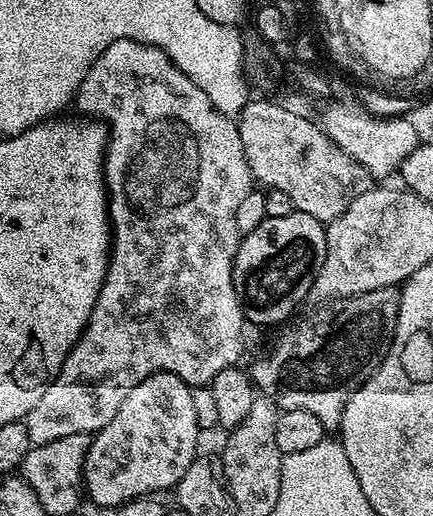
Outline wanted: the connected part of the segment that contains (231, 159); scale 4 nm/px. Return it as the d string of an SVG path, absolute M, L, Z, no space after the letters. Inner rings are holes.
M118 40L110 44L110 46L101 53L97 58L97 62L93 62L89 74L85 74L85 78L81 82L78 92L75 94L73 104L74 107L77 106L83 111L80 113L90 114L92 117L98 118L102 123L109 126L107 133L107 152L103 155L103 178L107 181L105 212L111 221L111 250L105 260L103 285L101 286L101 290L95 294L95 305L89 310L85 330L79 333L78 342L71 345L70 354L66 356L61 370L55 373L55 379L48 383L45 394L41 394L37 403L31 406L30 412L26 413L25 423L29 430L29 438L31 439L32 445L57 442L57 438L66 438L69 434L94 434L100 432L102 428L109 426L109 422L113 422L113 414L117 414L117 410L121 410L121 402L125 402L125 397L129 395L129 390L133 390L133 386L137 386L137 382L145 382L145 378L149 378L155 372L172 372L173 374L177 374L177 378L181 378L189 385L207 386L210 385L213 378L217 378L217 374L221 374L221 370L236 367L236 365L240 363L239 359L243 356L243 328L245 329L245 321L243 319L243 303L240 302L239 295L235 292L235 287L233 286L233 262L235 261L235 255L239 249L239 241L241 239L241 234L237 230L237 205L243 201L245 194L249 194L253 190L253 177L249 166L245 162L245 150L241 150L238 123L236 123L232 117L221 114L221 110L217 110L217 106L213 106L213 102L209 102L209 98L205 98L205 90L201 90L201 86L197 86L197 82L190 80L161 49L152 44L142 44L136 40Z

